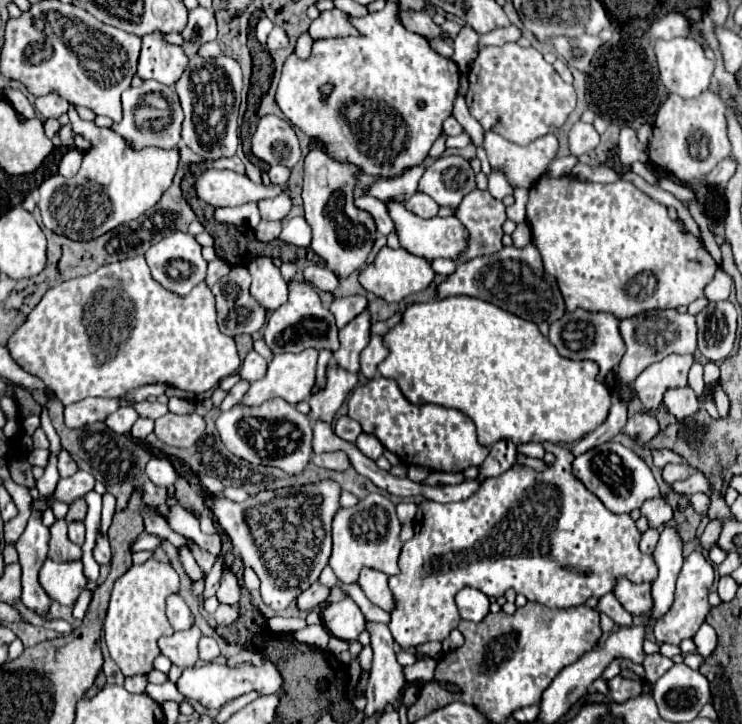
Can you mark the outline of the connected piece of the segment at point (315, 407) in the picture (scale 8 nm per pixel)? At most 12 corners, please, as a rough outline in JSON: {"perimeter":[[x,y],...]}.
{"perimeter":[[329,363],[327,387],[311,395],[311,421],[333,421],[357,385],[355,373]]}

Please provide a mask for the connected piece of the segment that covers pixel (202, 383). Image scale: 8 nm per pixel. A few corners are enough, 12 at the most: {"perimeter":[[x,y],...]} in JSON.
{"perimeter":[[145,257],[49,289],[11,357],[71,405],[233,375],[205,281]]}

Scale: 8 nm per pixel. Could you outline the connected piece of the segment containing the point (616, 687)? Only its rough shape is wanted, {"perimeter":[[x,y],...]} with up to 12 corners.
{"perimeter":[[623,679],[609,681],[615,703],[625,703],[641,695],[641,681]]}

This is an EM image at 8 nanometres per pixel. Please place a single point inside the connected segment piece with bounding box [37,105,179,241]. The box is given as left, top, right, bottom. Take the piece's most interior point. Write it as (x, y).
(116, 183)

